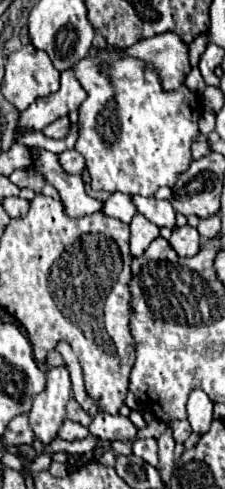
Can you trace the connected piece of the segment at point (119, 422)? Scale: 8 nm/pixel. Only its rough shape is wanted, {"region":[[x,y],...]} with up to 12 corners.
{"region":[[96,414],[88,426],[100,440],[132,440],[138,428],[124,416]]}

